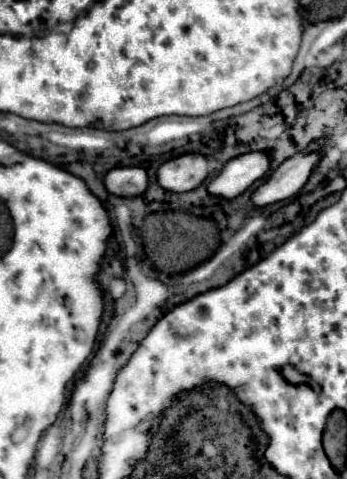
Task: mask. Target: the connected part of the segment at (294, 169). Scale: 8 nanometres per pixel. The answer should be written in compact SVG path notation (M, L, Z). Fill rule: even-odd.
M297 153L285 159L271 173L271 177L251 193L249 201L257 207L267 207L271 203L293 197L307 183L317 163L319 163L319 153L307 153L307 155Z

